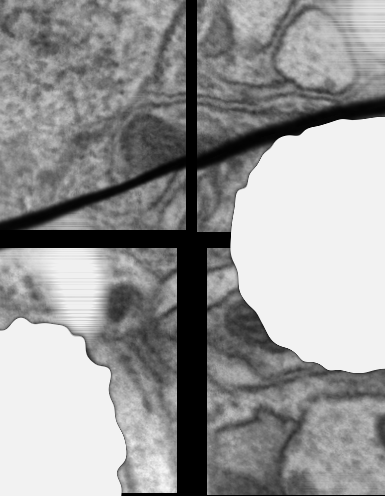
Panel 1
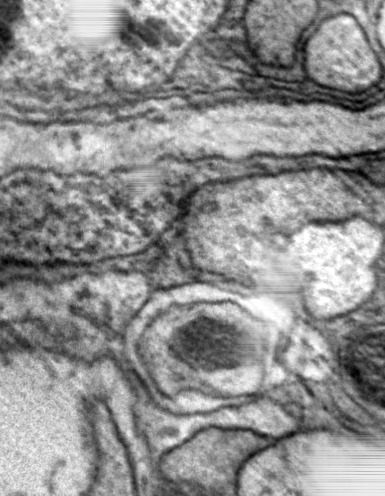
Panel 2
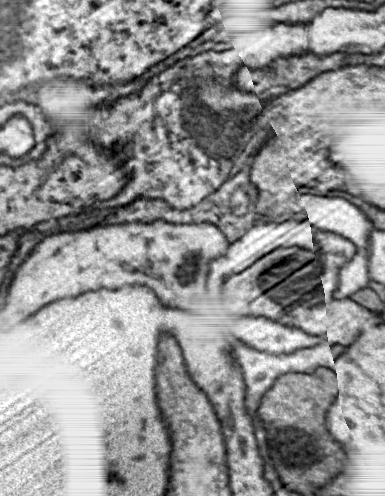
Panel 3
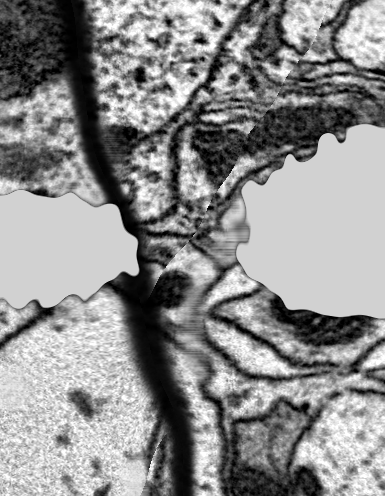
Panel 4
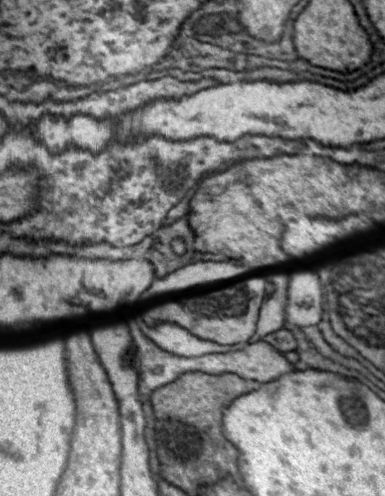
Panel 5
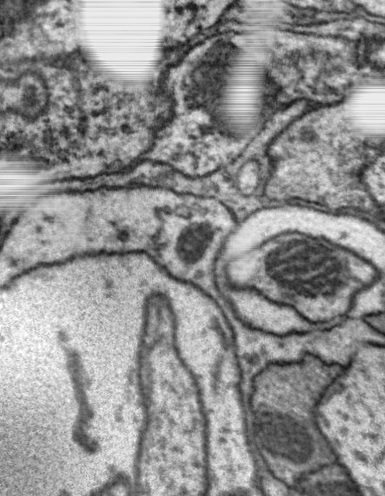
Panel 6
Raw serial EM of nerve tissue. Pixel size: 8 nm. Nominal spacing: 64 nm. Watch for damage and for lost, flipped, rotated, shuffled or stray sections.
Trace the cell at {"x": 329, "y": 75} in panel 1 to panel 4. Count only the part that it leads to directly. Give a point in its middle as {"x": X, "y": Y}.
{"x": 377, "y": 31}

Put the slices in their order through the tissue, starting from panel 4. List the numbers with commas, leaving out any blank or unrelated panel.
4, 1, 6, 3, 5, 2

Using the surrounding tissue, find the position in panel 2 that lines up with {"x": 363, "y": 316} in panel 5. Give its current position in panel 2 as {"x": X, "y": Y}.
{"x": 379, "y": 379}

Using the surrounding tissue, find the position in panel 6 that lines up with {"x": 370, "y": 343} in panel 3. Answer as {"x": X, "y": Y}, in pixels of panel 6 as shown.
{"x": 370, "y": 367}

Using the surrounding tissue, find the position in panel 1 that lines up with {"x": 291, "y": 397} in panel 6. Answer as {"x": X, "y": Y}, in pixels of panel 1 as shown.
{"x": 248, "y": 455}

